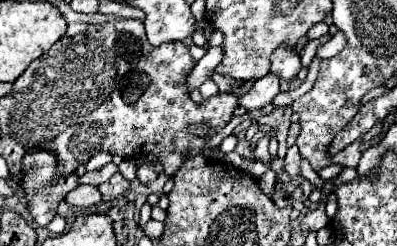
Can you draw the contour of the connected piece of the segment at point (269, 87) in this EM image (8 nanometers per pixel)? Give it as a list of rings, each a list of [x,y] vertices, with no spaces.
[[[267,75],[255,81],[253,87],[239,97],[239,105],[247,109],[259,109],[263,105],[269,105],[277,93],[279,93],[279,75]]]

